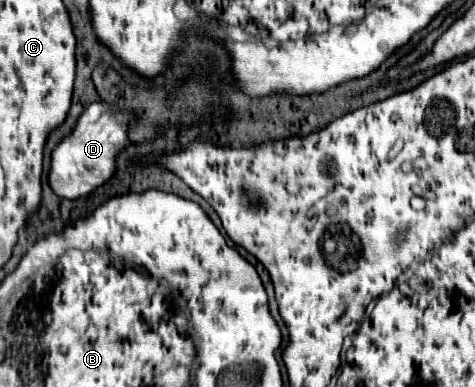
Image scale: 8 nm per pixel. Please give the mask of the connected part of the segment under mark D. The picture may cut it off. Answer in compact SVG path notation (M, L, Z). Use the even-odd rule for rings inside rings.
M91 103L77 119L73 131L61 139L51 155L49 185L55 195L63 199L77 199L89 195L103 185L115 171L115 155L127 145L127 125L131 113L121 113L107 103Z

